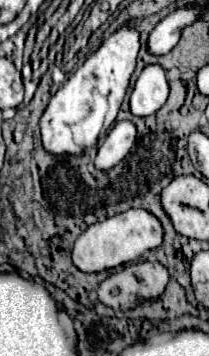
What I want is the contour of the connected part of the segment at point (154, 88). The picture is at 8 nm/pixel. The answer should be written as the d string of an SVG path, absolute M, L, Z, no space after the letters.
M157 64L147 66L139 74L135 88L131 92L131 100L129 100L131 114L139 118L155 114L165 104L167 94L169 94L169 84L165 78L165 70Z

